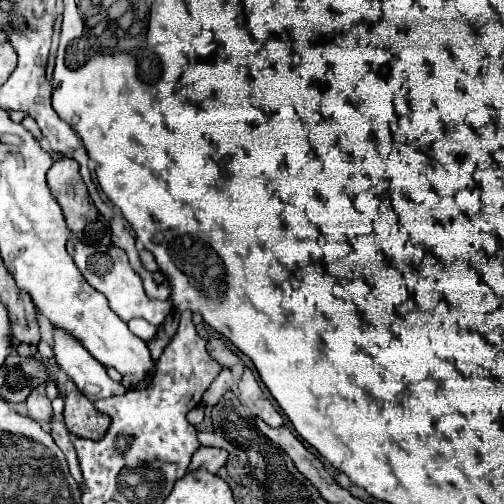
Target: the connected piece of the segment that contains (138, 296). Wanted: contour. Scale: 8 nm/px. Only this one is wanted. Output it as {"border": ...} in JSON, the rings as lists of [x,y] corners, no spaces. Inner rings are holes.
{"border":[[[70,238],[68,240],[68,252],[70,256],[74,258],[78,270],[82,272],[84,280],[98,292],[102,292],[108,302],[110,302],[110,308],[124,320],[132,320],[132,318],[144,318],[146,322],[150,322],[152,326],[162,326],[166,316],[172,312],[174,304],[172,300],[152,300],[148,298],[144,286],[142,286],[142,280],[140,276],[130,268],[128,264],[128,256],[124,250],[120,250],[118,246],[96,246],[96,244],[84,244],[80,242],[78,238]]]}

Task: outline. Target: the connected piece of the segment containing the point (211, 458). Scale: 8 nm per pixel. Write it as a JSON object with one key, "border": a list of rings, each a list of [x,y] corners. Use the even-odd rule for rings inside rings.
{"border":[[[200,446],[194,456],[192,456],[192,462],[190,462],[190,470],[196,470],[196,468],[204,468],[212,474],[216,474],[228,460],[228,452],[222,450],[222,448],[208,448],[208,446]]]}

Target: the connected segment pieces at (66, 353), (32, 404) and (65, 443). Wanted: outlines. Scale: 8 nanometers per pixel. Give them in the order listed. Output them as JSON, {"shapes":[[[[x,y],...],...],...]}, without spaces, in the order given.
{"shapes":[[[[54,330],[54,338],[54,360],[90,402],[126,394],[126,388],[120,382],[112,382],[106,368],[94,360],[78,340],[72,340],[72,336],[60,330]]],[[[38,384],[36,388],[32,388],[30,396],[26,398],[26,412],[30,418],[38,420],[40,424],[46,424],[52,418],[52,406],[50,400],[46,398],[46,386]]],[[[52,418],[46,428],[48,428],[50,436],[54,438],[56,446],[60,446],[60,450],[64,452],[64,456],[66,456],[66,460],[68,460],[68,466],[70,466],[70,474],[72,474],[74,480],[80,484],[80,466],[78,466],[76,452],[74,452],[74,446],[72,446],[72,436],[70,436],[70,432],[66,430],[64,422]]]]}

